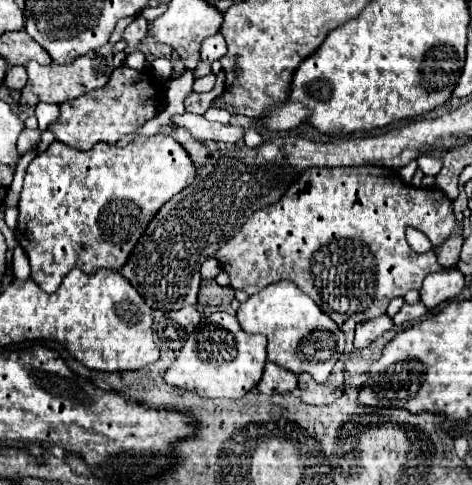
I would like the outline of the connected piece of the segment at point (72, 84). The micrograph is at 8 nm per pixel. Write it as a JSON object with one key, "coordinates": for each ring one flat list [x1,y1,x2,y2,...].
{"coordinates":[[132,18,120,20,120,24,118,24,116,30,114,30,112,40,110,40,106,46,102,46,102,48,98,48,98,50,92,50,92,52,88,52,86,56,80,56,78,60,74,60,74,62,70,62,70,64,56,64,56,62,52,62,52,64,48,64,48,66,42,66,42,64,30,62,30,64,26,66,26,70,28,70,28,84,26,84,24,90,22,90,20,104,22,104,22,106,36,106,38,102,62,104,62,102,66,102,66,100,78,98,80,94,86,94,86,92,96,90,96,88,102,88,102,86,108,82,108,78,110,78,110,74,112,74,112,70,114,70,114,62,112,62,112,60,114,60,114,52,112,52,112,46,114,46,114,42,116,42,116,36,122,36,122,30,124,30,130,22,132,22]]}

